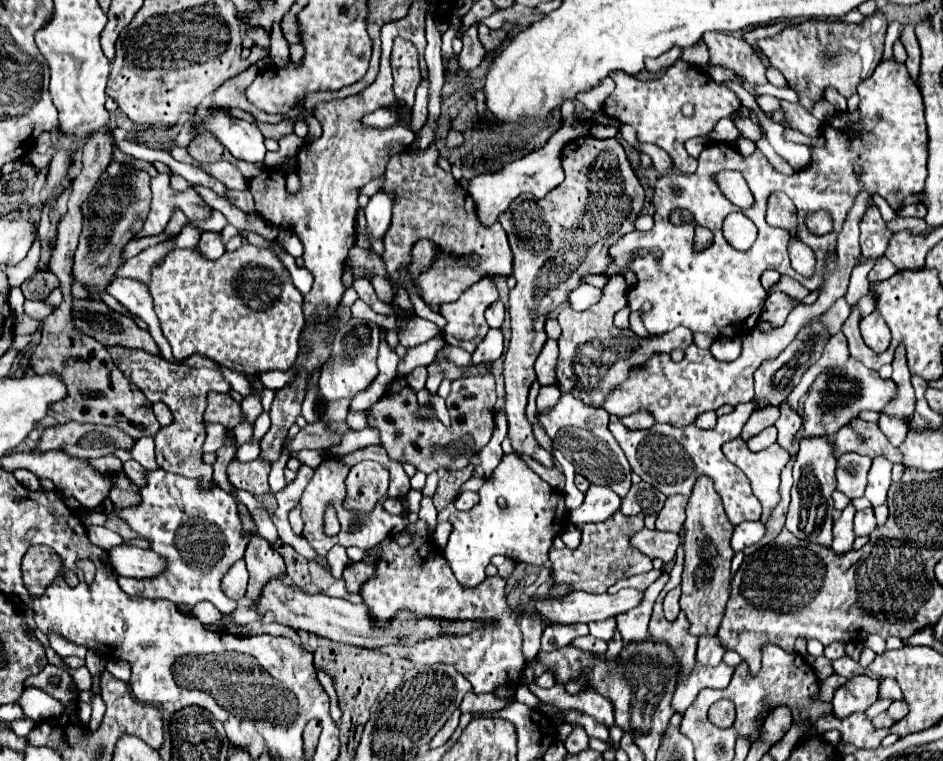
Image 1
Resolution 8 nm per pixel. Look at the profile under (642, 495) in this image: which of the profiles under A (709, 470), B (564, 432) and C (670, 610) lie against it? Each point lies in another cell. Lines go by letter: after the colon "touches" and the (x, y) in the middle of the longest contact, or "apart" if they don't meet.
A: touches (655, 487)
B: touches (627, 491)
C: apart

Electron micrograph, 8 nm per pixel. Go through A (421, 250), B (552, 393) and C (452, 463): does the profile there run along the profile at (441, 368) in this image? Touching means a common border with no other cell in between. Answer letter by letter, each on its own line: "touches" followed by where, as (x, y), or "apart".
A: apart
B: apart
C: touches (463, 376)

